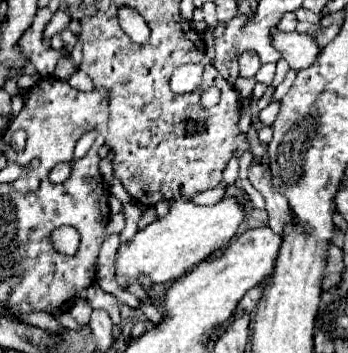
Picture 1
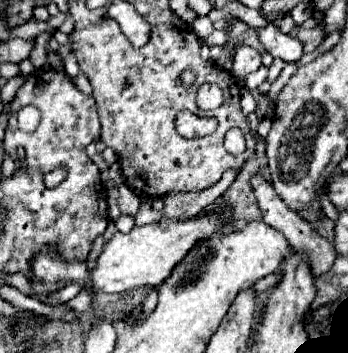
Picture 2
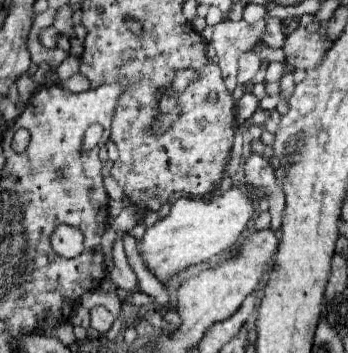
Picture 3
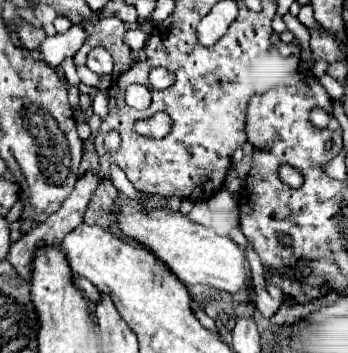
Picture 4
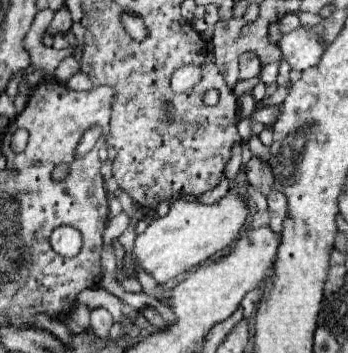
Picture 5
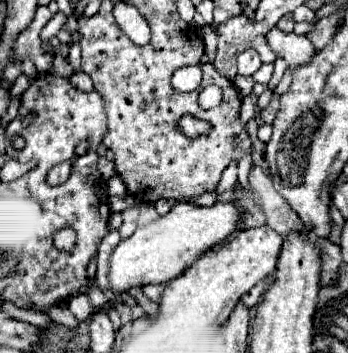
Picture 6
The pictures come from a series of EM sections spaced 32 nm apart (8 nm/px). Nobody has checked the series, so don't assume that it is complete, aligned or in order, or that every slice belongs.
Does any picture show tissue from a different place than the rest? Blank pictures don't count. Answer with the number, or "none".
none

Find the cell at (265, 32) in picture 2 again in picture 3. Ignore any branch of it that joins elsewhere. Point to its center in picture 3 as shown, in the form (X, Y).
(304, 50)

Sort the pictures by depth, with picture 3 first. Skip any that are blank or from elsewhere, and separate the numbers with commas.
3, 5, 1, 6, 4, 2

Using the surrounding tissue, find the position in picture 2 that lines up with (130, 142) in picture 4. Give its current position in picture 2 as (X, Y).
(217, 142)

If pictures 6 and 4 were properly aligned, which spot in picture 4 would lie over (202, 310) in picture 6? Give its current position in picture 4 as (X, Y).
(145, 310)

